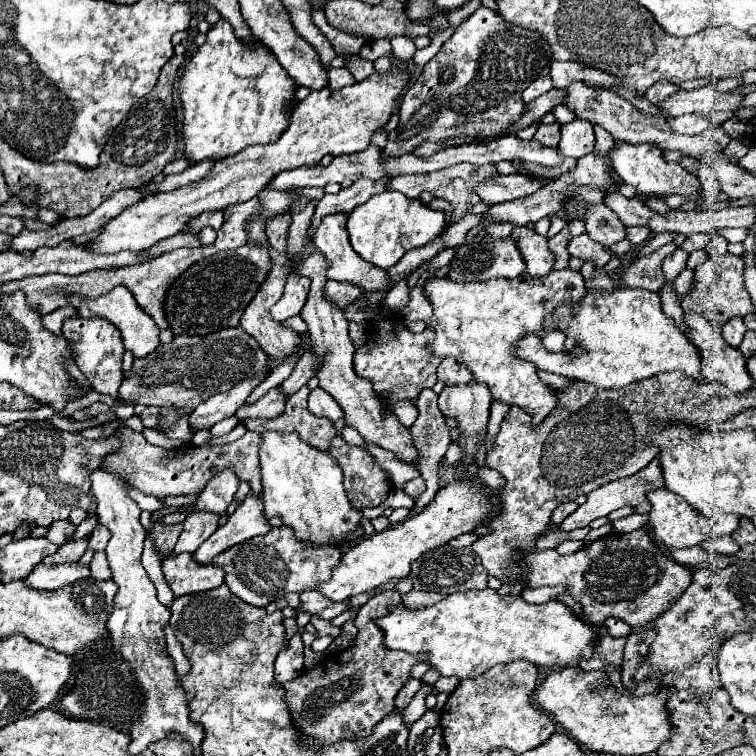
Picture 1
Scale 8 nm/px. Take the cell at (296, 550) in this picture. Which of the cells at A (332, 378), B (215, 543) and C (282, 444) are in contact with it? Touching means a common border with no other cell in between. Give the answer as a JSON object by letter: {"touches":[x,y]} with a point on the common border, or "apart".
{"A":"apart","B":{"touches":[239,543]},"C":{"touches":[306,543]}}

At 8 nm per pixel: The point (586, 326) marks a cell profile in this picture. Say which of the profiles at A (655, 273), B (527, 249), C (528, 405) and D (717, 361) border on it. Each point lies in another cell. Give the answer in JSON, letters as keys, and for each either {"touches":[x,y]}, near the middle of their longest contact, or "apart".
{"A":{"touches":[640,288]},"B":"apart","C":{"touches":[548,329]},"D":{"touches":[699,354]}}

